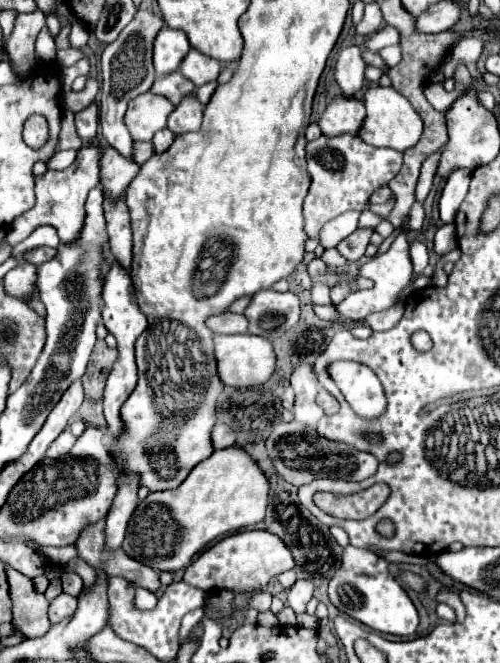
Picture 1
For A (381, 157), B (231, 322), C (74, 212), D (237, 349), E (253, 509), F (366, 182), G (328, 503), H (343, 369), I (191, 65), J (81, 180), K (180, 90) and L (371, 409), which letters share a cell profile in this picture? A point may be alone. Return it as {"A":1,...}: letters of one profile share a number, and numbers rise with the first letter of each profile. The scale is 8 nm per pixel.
{"A":1,"B":2,"C":3,"D":4,"E":5,"F":1,"G":6,"H":7,"I":8,"J":3,"K":9,"L":7}

